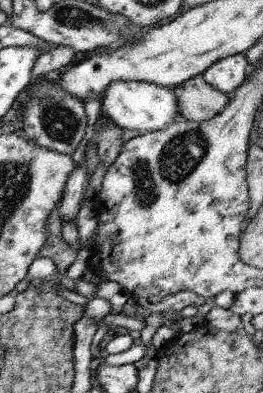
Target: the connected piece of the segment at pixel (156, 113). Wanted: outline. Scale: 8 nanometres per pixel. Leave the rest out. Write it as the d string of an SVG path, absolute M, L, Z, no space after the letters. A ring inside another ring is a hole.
M112 81L102 91L100 110L121 130L134 130L140 134L152 133L164 129L174 121L178 114L176 97L171 90L144 81Z

